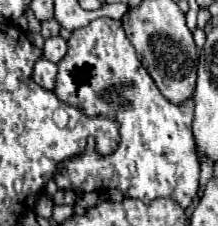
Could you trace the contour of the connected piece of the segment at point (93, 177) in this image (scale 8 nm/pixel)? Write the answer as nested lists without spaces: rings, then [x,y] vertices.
[[[98,17],[90,21],[90,25],[72,31],[72,37],[68,39],[68,53],[64,55],[62,61],[58,61],[58,77],[54,93],[58,95],[60,101],[76,109],[82,109],[82,113],[86,113],[88,117],[106,117],[116,121],[120,127],[120,143],[110,155],[100,157],[98,153],[94,153],[94,139],[88,139],[86,149],[78,157],[70,157],[56,165],[54,181],[60,189],[86,193],[100,189],[102,181],[104,189],[118,189],[124,193],[124,197],[142,199],[146,205],[158,197],[172,197],[186,209],[194,201],[200,183],[200,165],[192,135],[194,101],[188,99],[182,105],[174,105],[160,93],[154,79],[142,65],[142,61],[136,57],[136,51],[126,39],[120,21],[110,17]]]

